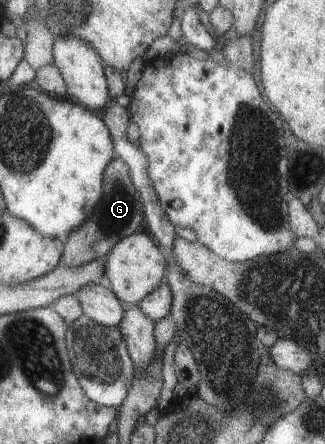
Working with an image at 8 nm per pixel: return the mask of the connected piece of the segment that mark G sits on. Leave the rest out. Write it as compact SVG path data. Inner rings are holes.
M114 156L109 166L105 166L103 170L103 196L99 198L95 210L89 214L87 222L83 222L75 232L68 234L67 242L62 248L61 264L73 268L93 259L102 259L114 244L136 233L141 222L143 214L139 194L129 178L125 162Z

